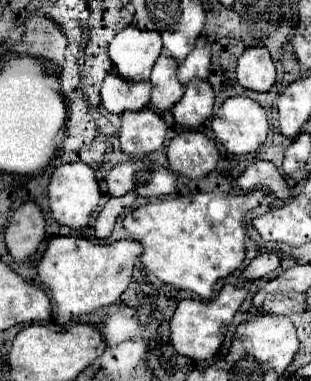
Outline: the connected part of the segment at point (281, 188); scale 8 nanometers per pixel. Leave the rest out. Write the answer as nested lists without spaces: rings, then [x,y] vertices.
[[[255,162],[251,164],[237,180],[241,190],[253,190],[253,188],[265,188],[275,192],[275,196],[279,198],[287,198],[289,196],[289,186],[285,182],[285,178],[279,174],[277,166],[273,162]]]

